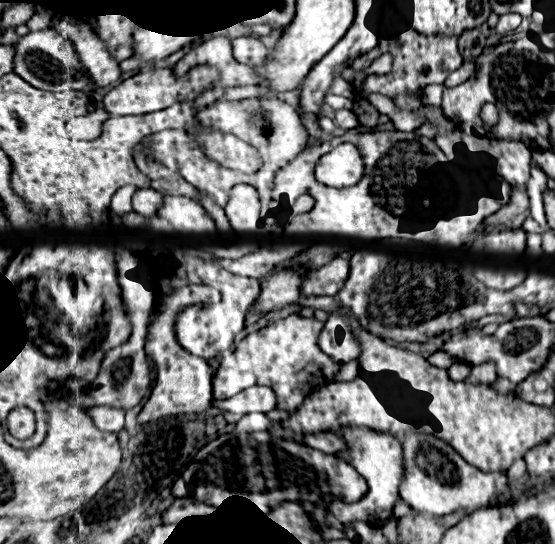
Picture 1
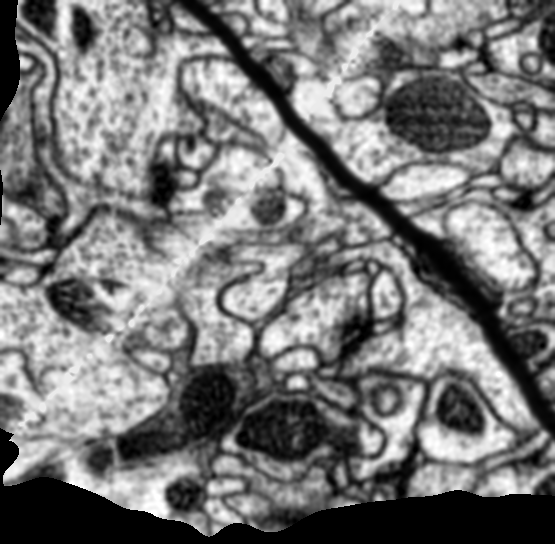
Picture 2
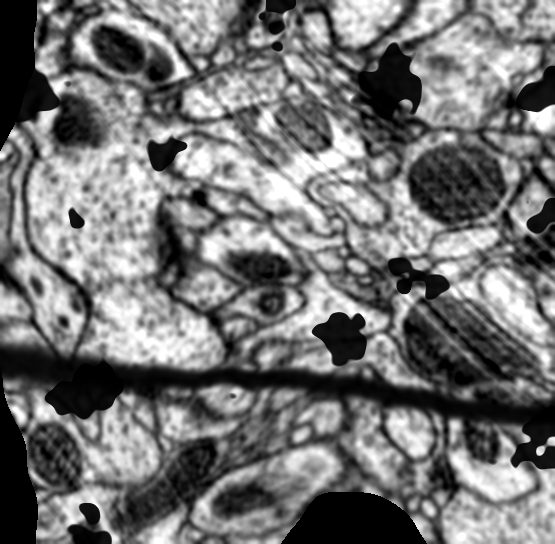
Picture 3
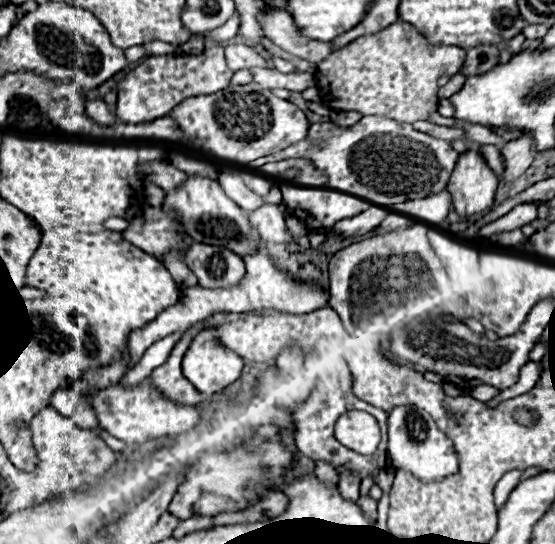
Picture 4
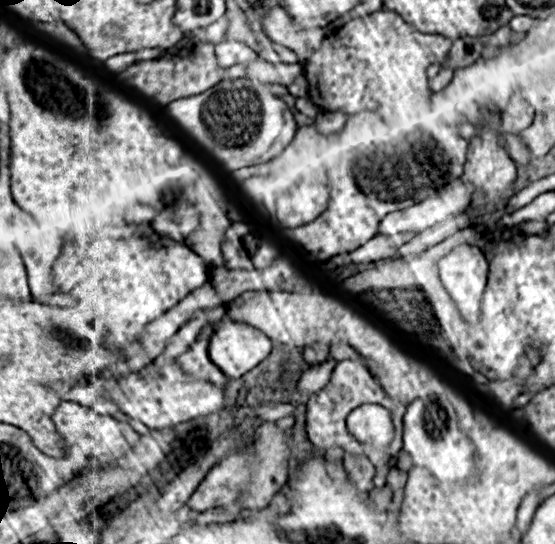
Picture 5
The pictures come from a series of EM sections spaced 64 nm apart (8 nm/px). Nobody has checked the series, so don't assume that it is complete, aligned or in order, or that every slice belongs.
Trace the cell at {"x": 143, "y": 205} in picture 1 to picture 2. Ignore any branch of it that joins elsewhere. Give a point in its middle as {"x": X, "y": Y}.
{"x": 197, "y": 153}

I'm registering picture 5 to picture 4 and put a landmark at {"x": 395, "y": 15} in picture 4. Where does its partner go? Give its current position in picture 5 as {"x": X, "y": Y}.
{"x": 381, "y": 3}

